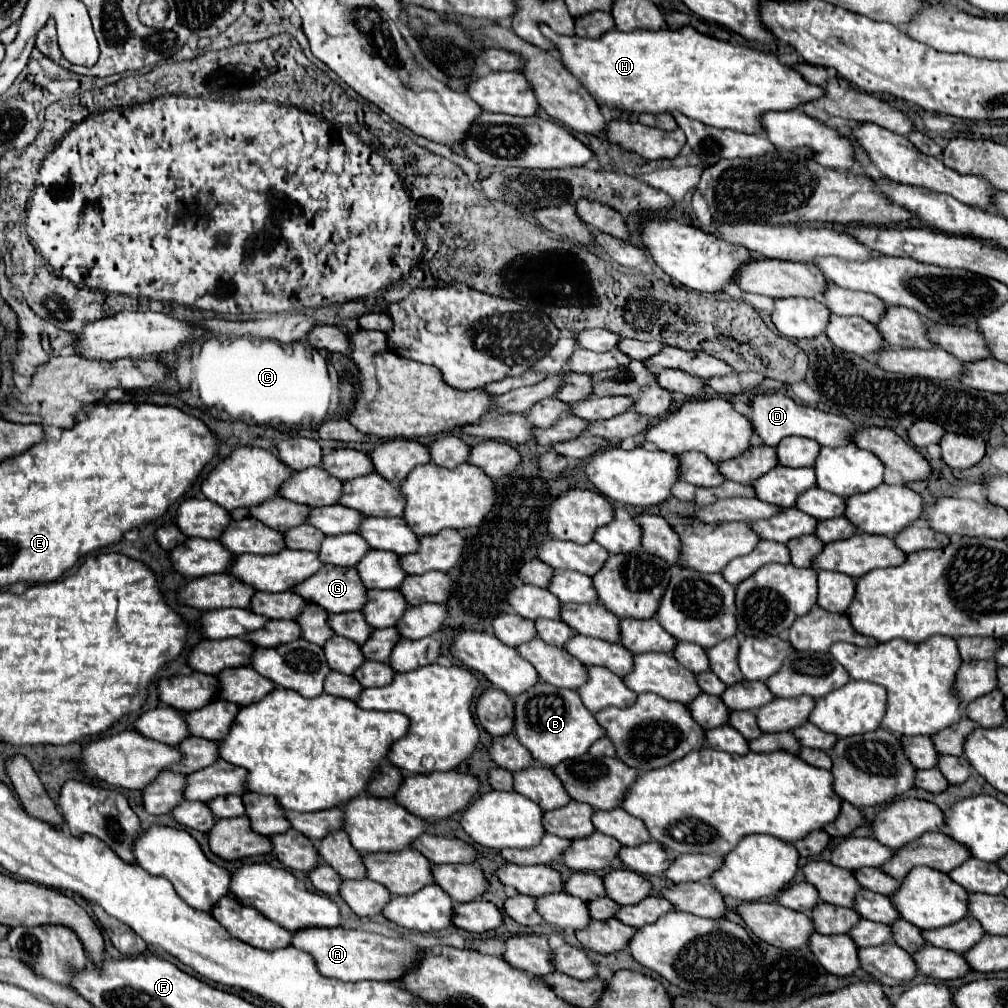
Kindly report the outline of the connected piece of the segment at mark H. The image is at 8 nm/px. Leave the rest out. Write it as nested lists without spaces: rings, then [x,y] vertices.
[[[538,24],[540,32],[554,42],[562,64],[576,76],[602,110],[632,114],[682,112],[684,116],[716,128],[738,132],[762,132],[760,116],[766,110],[792,110],[824,94],[820,86],[808,84],[792,68],[782,66],[776,54],[738,48],[700,34],[692,26],[678,30],[612,30],[600,38],[562,36]]]

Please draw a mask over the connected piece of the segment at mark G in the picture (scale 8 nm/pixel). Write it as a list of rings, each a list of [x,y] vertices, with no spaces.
[[[324,564],[316,576],[304,580],[298,588],[292,588],[292,592],[298,592],[304,600],[326,608],[330,614],[362,610],[368,600],[368,588],[364,588],[356,568],[330,564]]]

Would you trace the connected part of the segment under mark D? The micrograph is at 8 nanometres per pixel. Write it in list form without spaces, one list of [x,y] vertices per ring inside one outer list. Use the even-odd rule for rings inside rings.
[[[782,392],[754,396],[750,420],[754,424],[754,432],[768,446],[776,446],[782,438],[788,438],[788,436],[804,436],[804,438],[816,440],[822,446],[838,448],[838,446],[854,444],[852,438],[858,432],[858,426],[854,422],[850,422],[848,418],[836,416],[836,414],[828,414],[828,412],[820,412],[820,410],[810,408],[810,406],[800,406],[790,396],[784,396]]]

